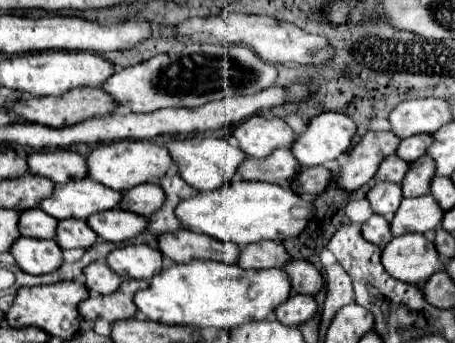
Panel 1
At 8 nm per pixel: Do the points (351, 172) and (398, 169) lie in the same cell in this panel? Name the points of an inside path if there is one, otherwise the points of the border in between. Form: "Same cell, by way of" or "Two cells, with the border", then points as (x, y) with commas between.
Two cells, with the border (375, 179), (376, 173), (379, 171), (380, 165), (384, 162), (384, 159), (387, 159), (390, 155), (396, 154)

